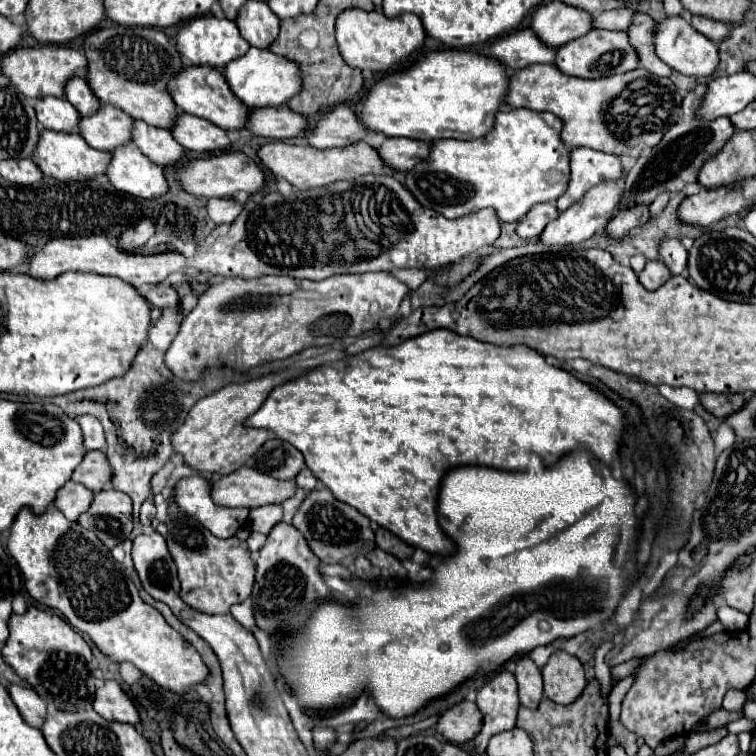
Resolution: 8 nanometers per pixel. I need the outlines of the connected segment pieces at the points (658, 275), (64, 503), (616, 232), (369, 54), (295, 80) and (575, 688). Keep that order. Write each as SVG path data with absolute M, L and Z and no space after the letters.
M647 261L645 269L639 273L641 285L645 285L649 291L659 289L669 279L671 279L671 271L667 269L667 265L663 261Z
M67 481L59 491L57 497L53 501L53 505L69 519L69 521L77 521L77 517L81 513L85 513L89 509L93 501L93 491L89 491L83 485L77 485L73 481Z
M633 207L633 211L619 211L605 227L605 233L609 239L621 241L631 229L641 227L649 221L649 209L647 207Z
M349 9L337 17L337 45L345 59L345 63L353 69L367 69L371 73L389 73L401 67L411 59L415 51L419 51L425 43L425 27L421 19L413 13L405 13L399 17L385 17L377 11L361 11Z
M251 47L241 59L235 59L225 67L225 79L233 93L247 105L247 107L277 107L289 103L299 91L303 89L301 81L301 67L287 57L275 55L269 49Z
M555 651L541 673L545 683L545 697L561 705L577 699L585 687L585 671L581 661L565 651Z

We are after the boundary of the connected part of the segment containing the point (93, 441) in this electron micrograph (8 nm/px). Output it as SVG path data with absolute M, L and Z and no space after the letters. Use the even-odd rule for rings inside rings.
M79 415L79 417L75 417L75 421L81 425L83 445L85 445L87 451L91 451L91 449L105 449L103 427L101 427L101 423L95 417L91 417L91 415Z

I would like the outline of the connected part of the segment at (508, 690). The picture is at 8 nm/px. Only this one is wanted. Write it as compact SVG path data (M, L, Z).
M499 671L491 681L487 681L477 693L477 707L483 713L483 727L475 735L475 753L483 755L489 739L495 733L509 731L515 727L519 697L515 675L509 671Z

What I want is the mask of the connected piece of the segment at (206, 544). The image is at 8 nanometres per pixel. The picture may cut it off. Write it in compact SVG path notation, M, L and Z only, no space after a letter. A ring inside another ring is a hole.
M169 501L169 519L167 519L167 545L179 569L181 581L181 599L203 613L221 615L229 613L231 605L243 603L249 599L253 581L255 581L255 561L251 559L251 551L245 541L235 537L219 539L209 533L195 519L187 519L173 501Z

